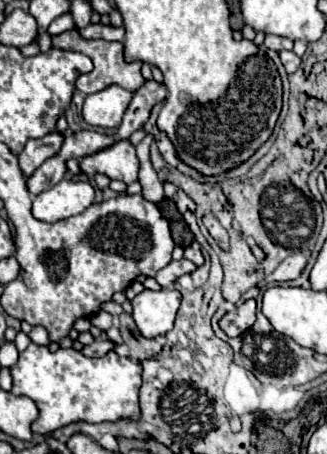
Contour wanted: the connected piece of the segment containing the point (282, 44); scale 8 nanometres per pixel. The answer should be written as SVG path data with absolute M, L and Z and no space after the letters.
M266 35L264 45L266 45L268 49L274 49L274 51L292 49L292 41L290 41L290 39L286 39L286 37L276 37L276 35Z

